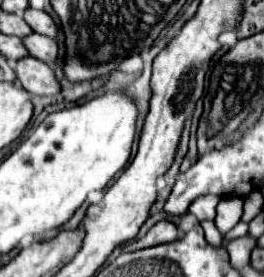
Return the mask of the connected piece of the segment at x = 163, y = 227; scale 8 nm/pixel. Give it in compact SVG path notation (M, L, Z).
M162 219L162 221L158 221L158 223L150 229L150 233L146 233L146 235L140 237L140 239L130 241L124 249L126 249L126 251L140 251L140 249L146 249L146 247L170 243L170 241L174 241L176 237L178 237L178 227L176 227L176 223L172 223L172 221L168 221L168 219Z

